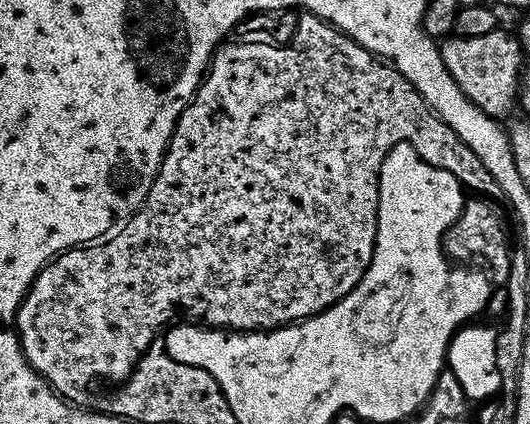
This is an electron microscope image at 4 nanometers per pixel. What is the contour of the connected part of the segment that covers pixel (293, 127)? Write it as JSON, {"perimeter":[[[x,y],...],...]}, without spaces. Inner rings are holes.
{"perimeter":[[[306,17],[290,49],[275,50],[264,45],[246,45],[241,49],[226,50],[221,64],[212,68],[213,77],[210,77],[205,89],[202,89],[202,94],[187,105],[186,110],[178,117],[178,122],[174,124],[174,133],[166,146],[162,166],[158,169],[156,179],[137,213],[101,243],[91,243],[59,253],[49,265],[39,271],[38,278],[30,284],[26,298],[18,309],[16,332],[18,341],[22,344],[22,354],[26,356],[28,364],[47,381],[50,388],[67,402],[90,401],[103,392],[101,389],[109,381],[117,387],[130,377],[135,362],[135,358],[130,357],[132,345],[120,345],[118,349],[116,327],[120,327],[122,331],[130,327],[130,309],[134,309],[136,325],[136,309],[148,307],[148,301],[268,301],[268,311],[274,309],[272,315],[278,315],[282,319],[284,315],[280,313],[280,301],[298,307],[292,311],[286,309],[286,317],[292,317],[306,313],[306,309],[314,307],[314,301],[327,301],[334,305],[340,299],[344,299],[344,295],[348,295],[358,286],[374,254],[378,230],[380,167],[388,151],[392,151],[392,147],[400,143],[408,142],[418,152],[420,159],[424,159],[424,163],[432,163],[432,167],[440,167],[456,175],[463,190],[470,192],[471,189],[471,194],[490,203],[503,200],[500,183],[492,179],[488,167],[480,163],[472,147],[468,147],[468,143],[464,143],[464,139],[460,139],[460,135],[456,135],[456,131],[452,131],[452,127],[448,127],[444,119],[440,119],[430,110],[430,105],[418,94],[416,87],[412,87],[412,83],[408,83],[408,79],[404,79],[404,75],[400,75],[400,71],[396,71],[393,65],[375,57],[363,45],[353,41],[347,33],[342,33],[322,17]]]}

